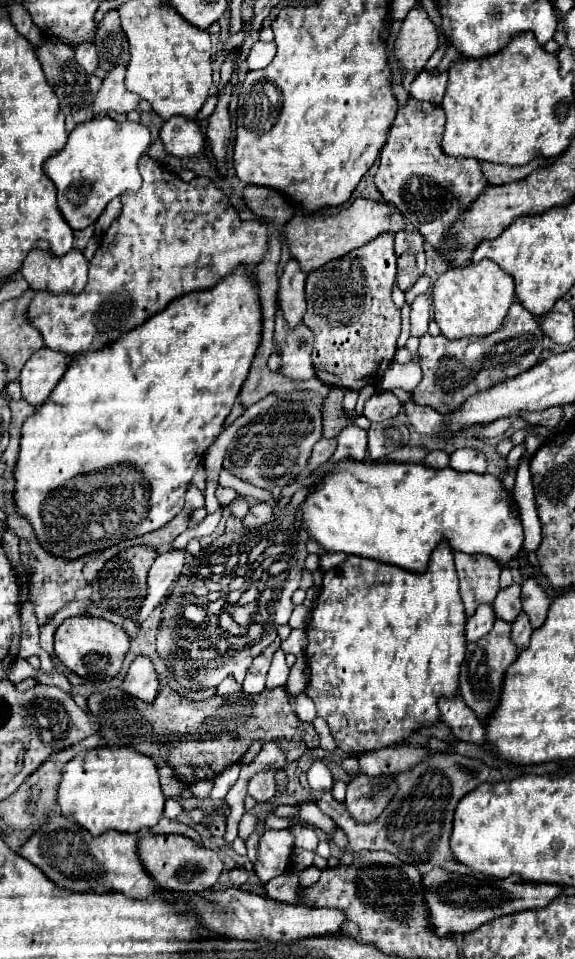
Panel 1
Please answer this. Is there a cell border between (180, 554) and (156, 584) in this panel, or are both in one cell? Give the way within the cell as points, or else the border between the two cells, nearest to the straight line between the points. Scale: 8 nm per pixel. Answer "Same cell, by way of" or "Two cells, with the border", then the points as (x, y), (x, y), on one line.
Same cell, by way of (163, 567)

